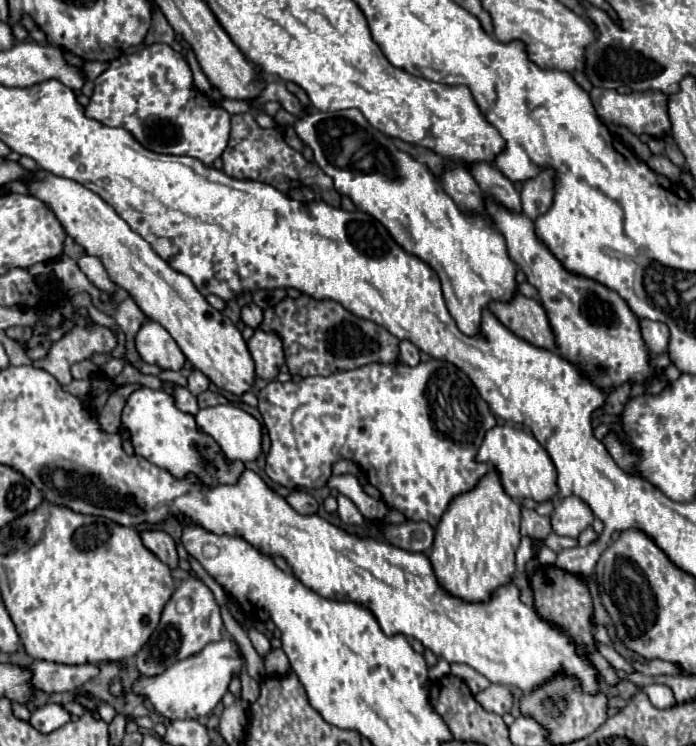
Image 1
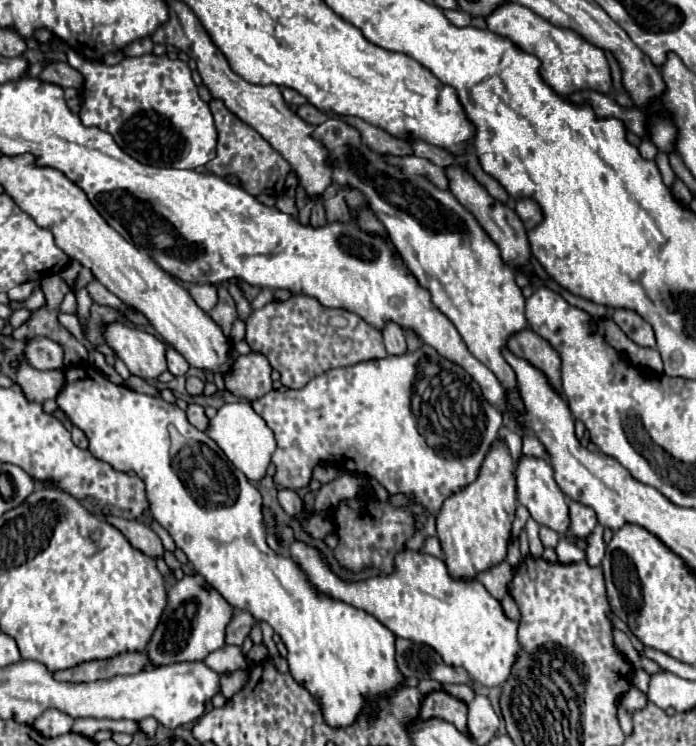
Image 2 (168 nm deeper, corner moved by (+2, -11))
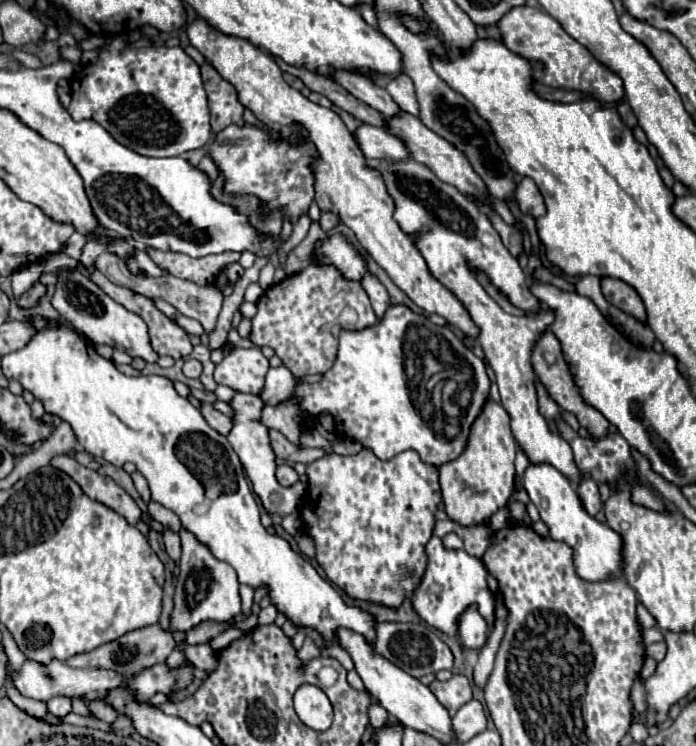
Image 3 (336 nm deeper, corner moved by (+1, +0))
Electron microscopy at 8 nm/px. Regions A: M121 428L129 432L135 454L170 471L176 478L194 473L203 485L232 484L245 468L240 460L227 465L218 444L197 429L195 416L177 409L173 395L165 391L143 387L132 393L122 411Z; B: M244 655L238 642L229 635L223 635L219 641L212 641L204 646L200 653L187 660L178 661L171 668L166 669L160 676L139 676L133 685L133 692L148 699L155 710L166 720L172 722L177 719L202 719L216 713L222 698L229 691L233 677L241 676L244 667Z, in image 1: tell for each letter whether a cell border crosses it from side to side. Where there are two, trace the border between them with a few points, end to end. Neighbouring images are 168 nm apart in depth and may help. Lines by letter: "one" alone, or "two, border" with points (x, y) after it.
A: one
B: one

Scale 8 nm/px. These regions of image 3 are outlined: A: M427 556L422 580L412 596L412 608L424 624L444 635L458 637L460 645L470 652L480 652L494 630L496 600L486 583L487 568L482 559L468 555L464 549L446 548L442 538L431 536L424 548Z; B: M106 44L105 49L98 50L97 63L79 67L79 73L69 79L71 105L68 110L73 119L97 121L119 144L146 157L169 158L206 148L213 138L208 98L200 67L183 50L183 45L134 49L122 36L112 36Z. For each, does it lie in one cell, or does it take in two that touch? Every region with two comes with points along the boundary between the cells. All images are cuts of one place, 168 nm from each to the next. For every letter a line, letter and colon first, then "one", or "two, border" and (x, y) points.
A: two, border (491, 630), (472, 605), (458, 619), (458, 637)
B: one

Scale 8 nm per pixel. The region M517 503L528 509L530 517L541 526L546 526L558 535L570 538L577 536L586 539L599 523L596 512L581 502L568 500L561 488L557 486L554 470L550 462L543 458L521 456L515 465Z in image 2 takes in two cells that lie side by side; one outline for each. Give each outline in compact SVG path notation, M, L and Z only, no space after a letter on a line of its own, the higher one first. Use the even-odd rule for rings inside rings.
M521 456L515 465L517 503L528 509L530 517L541 526L546 526L558 535L567 535L570 529L568 497L557 486L550 462L543 458Z
M568 500L570 513L570 529L568 536L577 536L586 539L593 532L595 526L599 523L596 512L590 506L581 504L581 502Z

